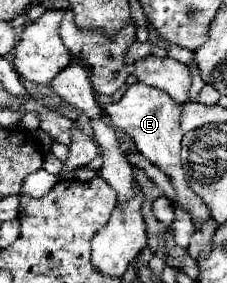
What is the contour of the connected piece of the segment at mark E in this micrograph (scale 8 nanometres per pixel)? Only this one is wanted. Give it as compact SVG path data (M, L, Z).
M133 83L125 95L119 99L119 103L109 103L105 105L105 113L111 119L113 127L119 127L123 133L127 133L139 153L149 159L149 163L153 163L155 167L159 167L161 171L165 171L165 175L169 175L169 181L173 183L173 189L177 191L177 205L185 207L185 211L189 211L193 215L193 225L195 229L203 227L209 221L209 209L205 209L205 203L193 195L183 167L181 167L181 139L183 139L183 131L181 131L181 103L169 99L169 95L165 95L165 91L149 87L145 83Z

